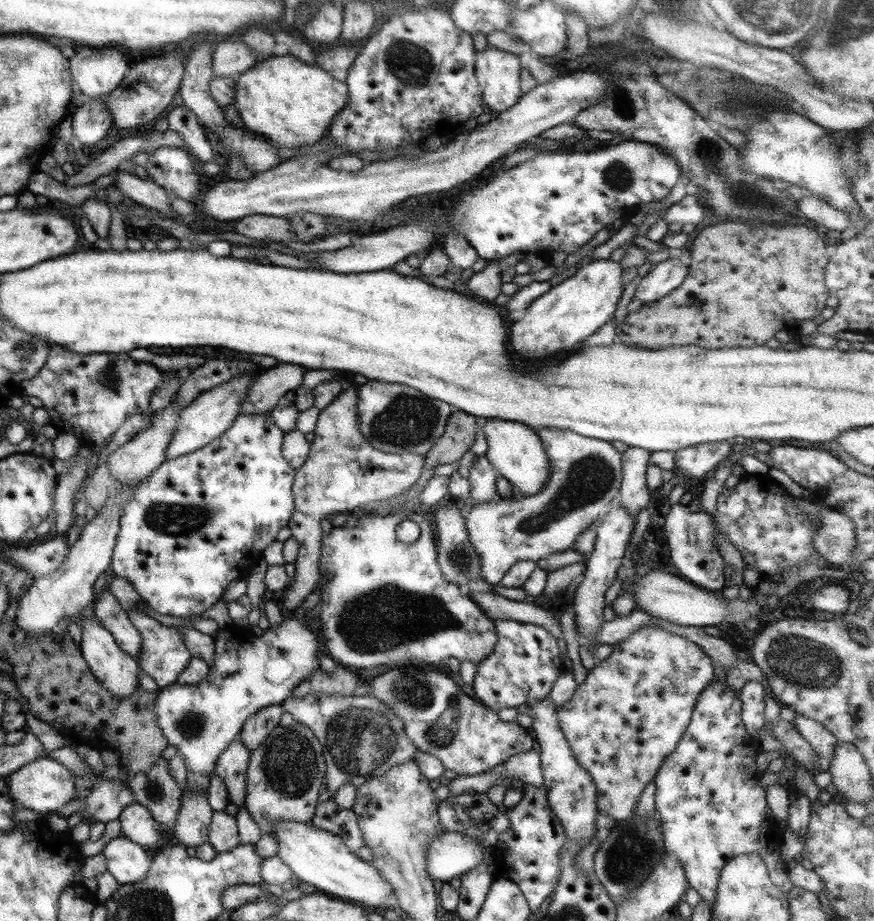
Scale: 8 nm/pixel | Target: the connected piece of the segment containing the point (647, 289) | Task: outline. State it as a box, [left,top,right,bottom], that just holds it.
[634,257,689,303]

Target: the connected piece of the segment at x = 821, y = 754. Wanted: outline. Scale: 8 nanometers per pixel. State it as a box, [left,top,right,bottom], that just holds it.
[794,716,838,772]

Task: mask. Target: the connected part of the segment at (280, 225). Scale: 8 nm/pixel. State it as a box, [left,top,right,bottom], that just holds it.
[234,214,294,241]

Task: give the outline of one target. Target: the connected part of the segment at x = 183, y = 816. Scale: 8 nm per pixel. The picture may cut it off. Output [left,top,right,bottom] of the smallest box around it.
[176,791,214,848]

